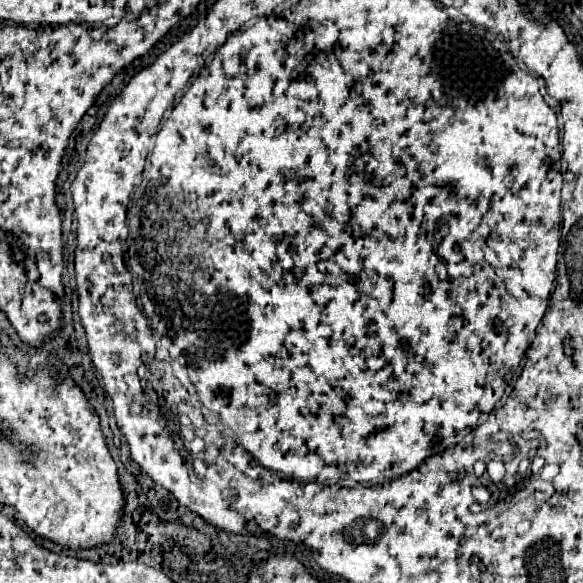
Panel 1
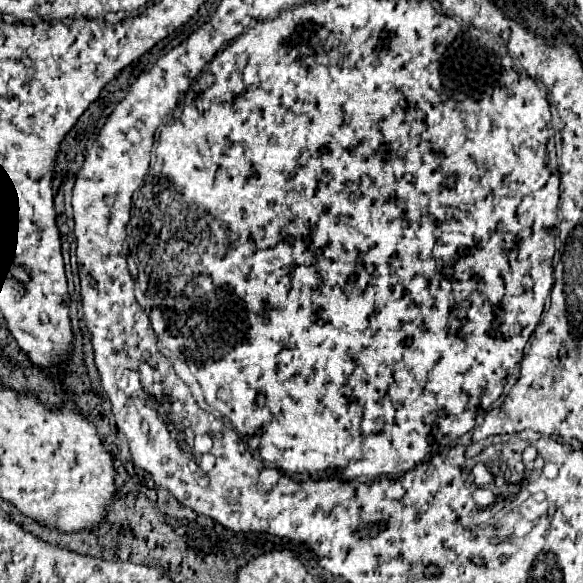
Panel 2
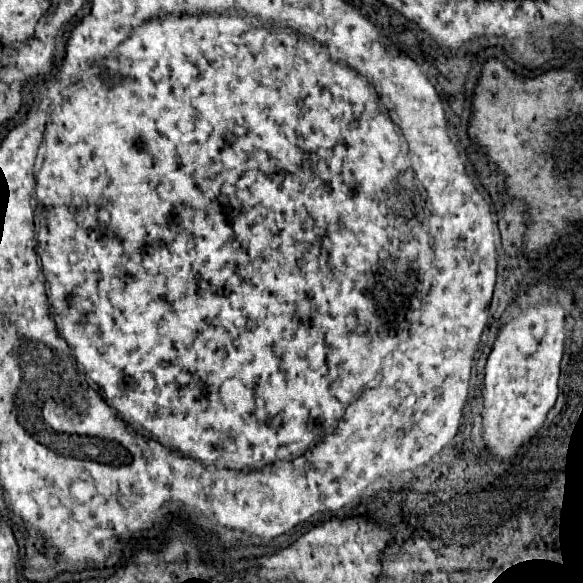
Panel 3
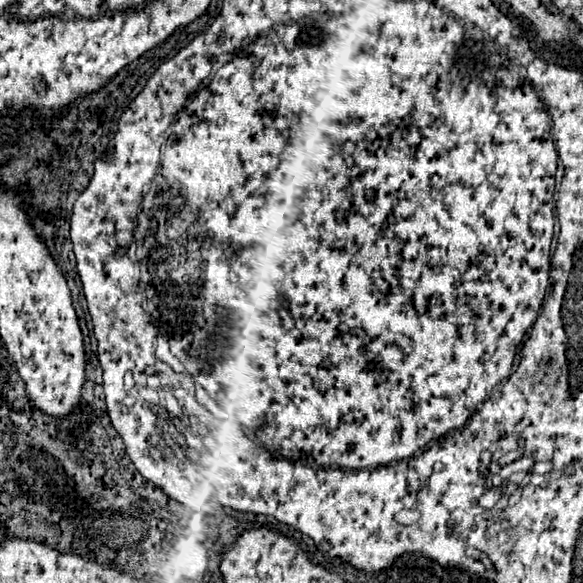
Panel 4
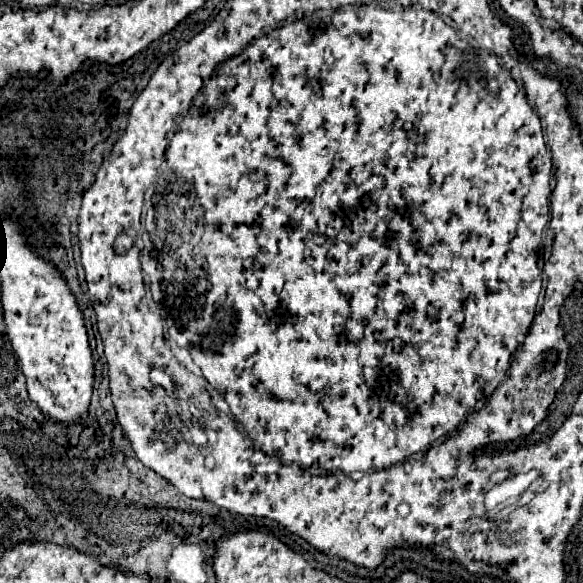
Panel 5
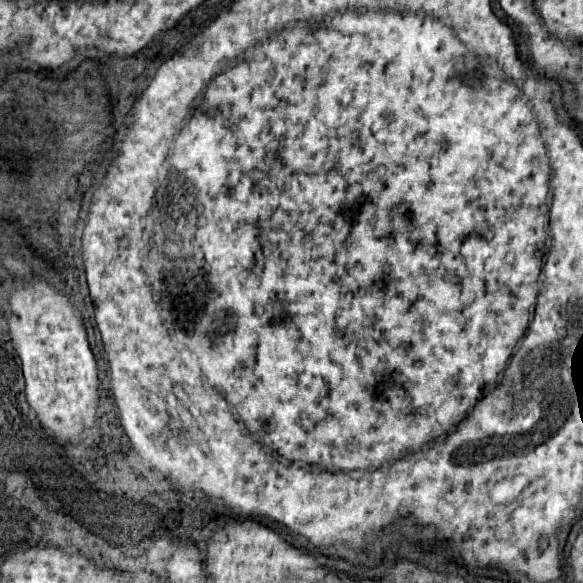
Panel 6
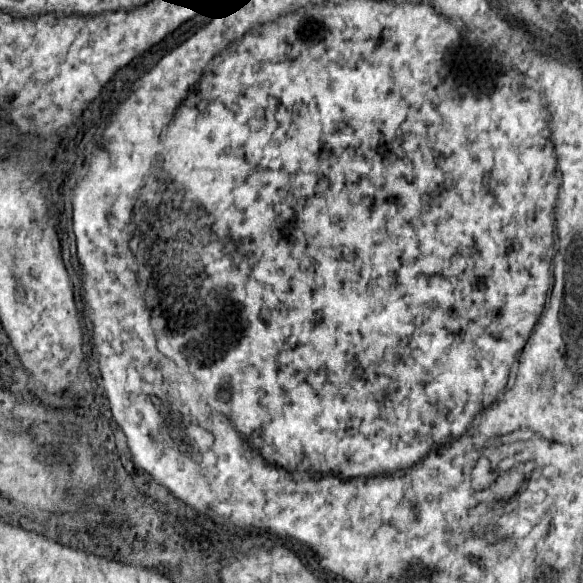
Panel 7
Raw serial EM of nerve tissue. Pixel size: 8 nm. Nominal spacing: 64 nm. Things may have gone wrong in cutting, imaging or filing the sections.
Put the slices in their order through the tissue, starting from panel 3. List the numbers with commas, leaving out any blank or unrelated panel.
3, 6, 5, 4, 7, 2, 1

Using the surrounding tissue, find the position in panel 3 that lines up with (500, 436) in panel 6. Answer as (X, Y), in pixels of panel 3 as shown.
(82, 436)

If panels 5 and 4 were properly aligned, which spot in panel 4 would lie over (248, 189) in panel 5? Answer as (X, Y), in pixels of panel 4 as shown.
(246, 196)

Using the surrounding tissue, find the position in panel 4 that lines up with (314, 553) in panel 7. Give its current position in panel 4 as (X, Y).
(317, 546)

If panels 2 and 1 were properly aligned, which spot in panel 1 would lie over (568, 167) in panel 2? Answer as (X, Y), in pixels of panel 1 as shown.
(568, 167)

